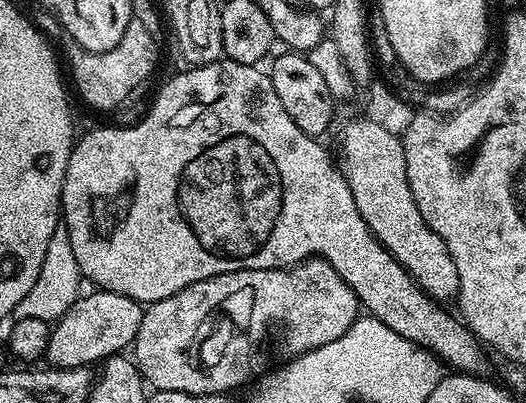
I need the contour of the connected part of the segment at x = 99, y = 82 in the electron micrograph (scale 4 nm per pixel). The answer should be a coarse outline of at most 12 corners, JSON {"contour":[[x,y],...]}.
{"contour":[[130,19],[112,50],[67,43],[68,76],[90,108],[118,108],[158,64]]}

